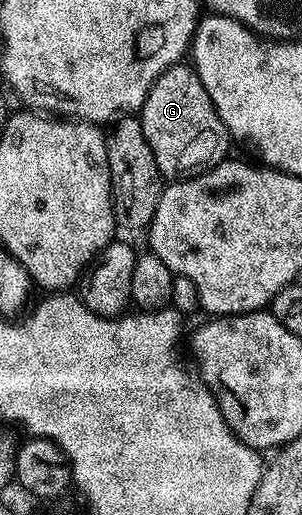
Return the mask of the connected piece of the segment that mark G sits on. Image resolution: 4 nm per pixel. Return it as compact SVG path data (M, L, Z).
M179 62L165 68L156 78L152 90L148 90L148 98L142 104L140 119L144 138L148 138L148 146L152 146L152 158L156 158L158 173L167 181L173 182L191 174L205 172L215 164L227 159L226 152L232 145L232 137L227 132L220 114L216 114L216 106L212 106L212 98L208 98L208 90L204 90L204 82L195 74L193 67Z

